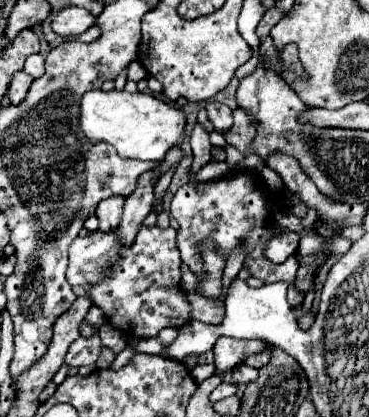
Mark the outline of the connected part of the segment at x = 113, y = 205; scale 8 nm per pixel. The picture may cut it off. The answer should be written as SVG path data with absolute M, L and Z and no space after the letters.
M115 195L115 197L109 197L109 199L103 199L99 205L97 205L97 211L95 215L99 217L99 227L101 229L115 229L121 221L121 211L123 211L123 197Z

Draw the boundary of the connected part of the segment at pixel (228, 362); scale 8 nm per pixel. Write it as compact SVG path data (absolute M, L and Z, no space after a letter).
M219 337L213 353L215 353L215 367L217 371L229 371L245 361L247 355L263 353L267 343L261 339L233 339L233 337Z

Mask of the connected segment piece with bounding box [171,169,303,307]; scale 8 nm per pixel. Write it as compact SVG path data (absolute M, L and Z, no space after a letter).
M233 169L231 177L197 183L197 187L183 185L171 201L171 215L179 223L177 245L181 251L181 261L185 265L189 265L189 269L193 271L195 277L203 277L205 275L203 257L201 257L197 243L213 241L215 251L225 259L231 255L231 251L235 247L241 247L245 253L243 267L249 269L249 273L253 277L261 279L263 283L277 283L277 281L289 283L287 301L291 307L299 307L303 303L303 293L295 287L295 277L299 271L297 257L291 255L285 263L279 263L279 265L271 263L265 257L267 241L271 241L275 237L275 233L279 235L283 231L277 225L275 211L273 211L273 205L277 205L277 201L281 203L283 195L285 195L285 189L279 193L267 189L267 185L261 181L261 177L247 169Z

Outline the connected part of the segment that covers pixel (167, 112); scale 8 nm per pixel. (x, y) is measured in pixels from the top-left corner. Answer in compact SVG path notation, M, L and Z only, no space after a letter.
M101 91L85 93L81 99L81 129L89 141L107 141L125 159L163 161L171 147L185 139L185 111L147 93Z

